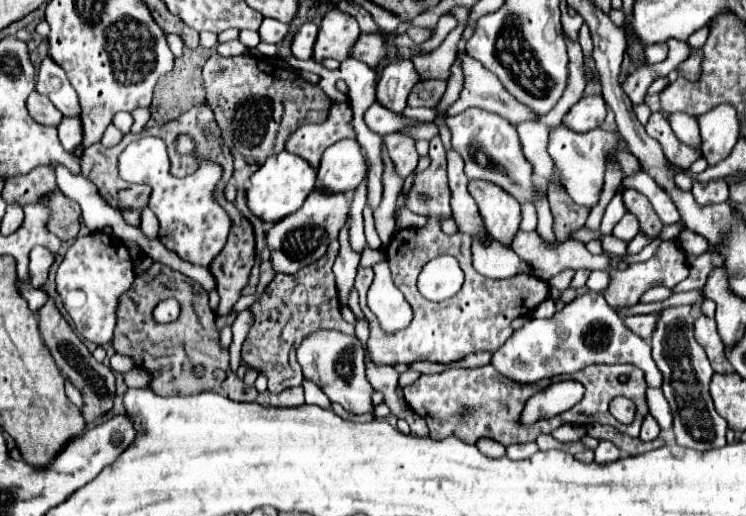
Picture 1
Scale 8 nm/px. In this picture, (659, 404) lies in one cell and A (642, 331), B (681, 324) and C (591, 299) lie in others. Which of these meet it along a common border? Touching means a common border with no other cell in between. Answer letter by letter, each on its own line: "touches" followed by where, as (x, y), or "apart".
A: apart
B: touches (669, 405)
C: touches (654, 387)

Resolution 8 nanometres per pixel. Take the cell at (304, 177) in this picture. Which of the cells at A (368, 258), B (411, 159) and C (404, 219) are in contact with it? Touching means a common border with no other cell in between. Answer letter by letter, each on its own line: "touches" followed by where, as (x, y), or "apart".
A: apart
B: apart
C: apart

